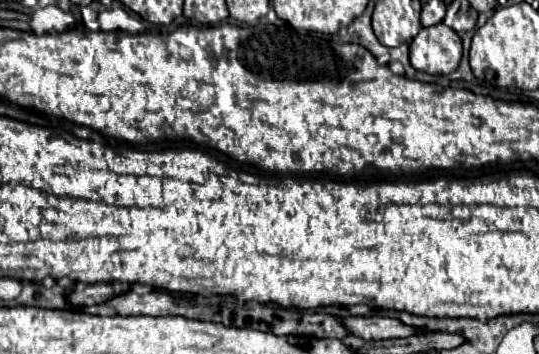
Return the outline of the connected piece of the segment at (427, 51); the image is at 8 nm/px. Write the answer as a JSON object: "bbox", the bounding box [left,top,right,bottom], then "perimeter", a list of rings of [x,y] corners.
{"bbox":[409,22,461,76],"perimeter":[[[443,22],[421,28],[409,44],[409,60],[415,70],[433,76],[447,76],[459,66],[461,38]]]}

